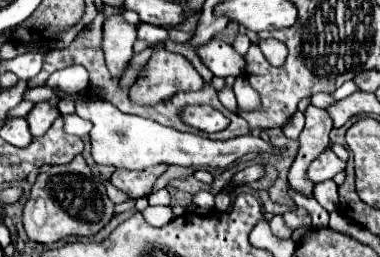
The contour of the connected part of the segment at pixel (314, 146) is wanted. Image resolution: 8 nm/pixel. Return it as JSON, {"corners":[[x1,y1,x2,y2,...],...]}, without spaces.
{"corners":[[308,106,304,116,306,116,306,126,300,134,298,156,296,156,294,164,290,166,288,180,290,180,292,188,296,188,304,194,312,194,314,184,306,180,306,168,322,150,326,150,330,146,328,134,332,130,332,120,326,110,316,108,316,106]]}

